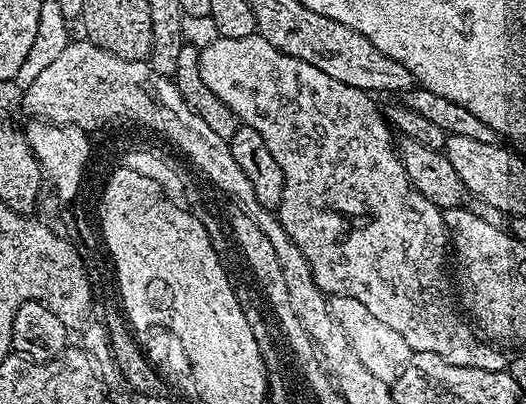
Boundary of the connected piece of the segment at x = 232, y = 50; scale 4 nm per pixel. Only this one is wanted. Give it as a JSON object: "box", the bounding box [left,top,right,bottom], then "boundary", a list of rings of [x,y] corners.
{"box":[200,33,506,369],"boundary":[[[258,33],[243,40],[219,37],[200,51],[203,80],[211,92],[244,125],[255,128],[267,140],[271,156],[283,168],[285,187],[279,217],[287,234],[307,256],[319,288],[329,296],[342,294],[359,300],[383,324],[391,324],[414,352],[435,352],[435,356],[463,368],[506,369],[504,352],[496,350],[501,348],[492,341],[477,338],[478,331],[466,321],[455,301],[455,286],[449,283],[451,266],[445,263],[451,239],[444,213],[409,183],[382,107],[377,107],[366,91],[331,80],[327,72],[279,52]]]}

